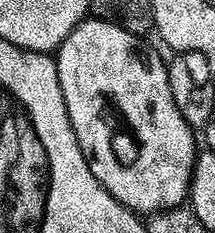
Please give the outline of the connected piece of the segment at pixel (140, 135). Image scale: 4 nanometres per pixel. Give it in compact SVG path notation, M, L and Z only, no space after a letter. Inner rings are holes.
M89 17L76 25L70 36L66 36L54 57L62 96L66 100L66 112L70 116L74 136L90 164L90 172L94 172L102 188L106 188L114 200L137 216L147 216L185 205L198 153L198 138L186 120L182 120L178 104L174 104L174 96L170 96L165 59L160 59L140 42L143 41L137 35L112 22Z

